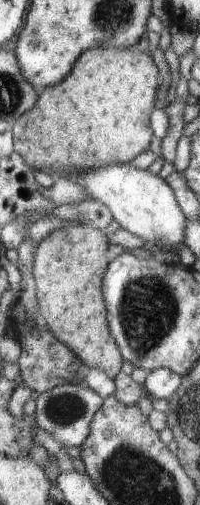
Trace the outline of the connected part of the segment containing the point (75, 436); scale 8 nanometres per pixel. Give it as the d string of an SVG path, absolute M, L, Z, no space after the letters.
M64 383L49 391L34 395L36 423L58 443L81 447L89 437L91 421L103 405L103 397L86 385Z

